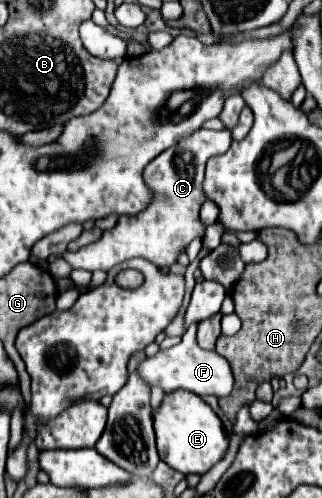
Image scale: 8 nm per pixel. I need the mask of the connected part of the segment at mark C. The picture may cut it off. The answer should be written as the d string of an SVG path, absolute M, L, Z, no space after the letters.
M197 130L193 136L187 136L179 144L167 148L157 158L153 158L143 172L143 180L153 192L151 204L135 216L121 216L115 228L105 230L97 242L83 246L76 252L66 250L62 257L73 268L83 268L89 272L95 270L109 272L113 266L131 258L151 260L151 264L155 264L157 268L173 266L179 254L189 246L193 238L205 236L205 224L199 216L199 208L205 202L203 192L205 164L209 158L227 152L229 146L231 146L229 130L221 132Z

